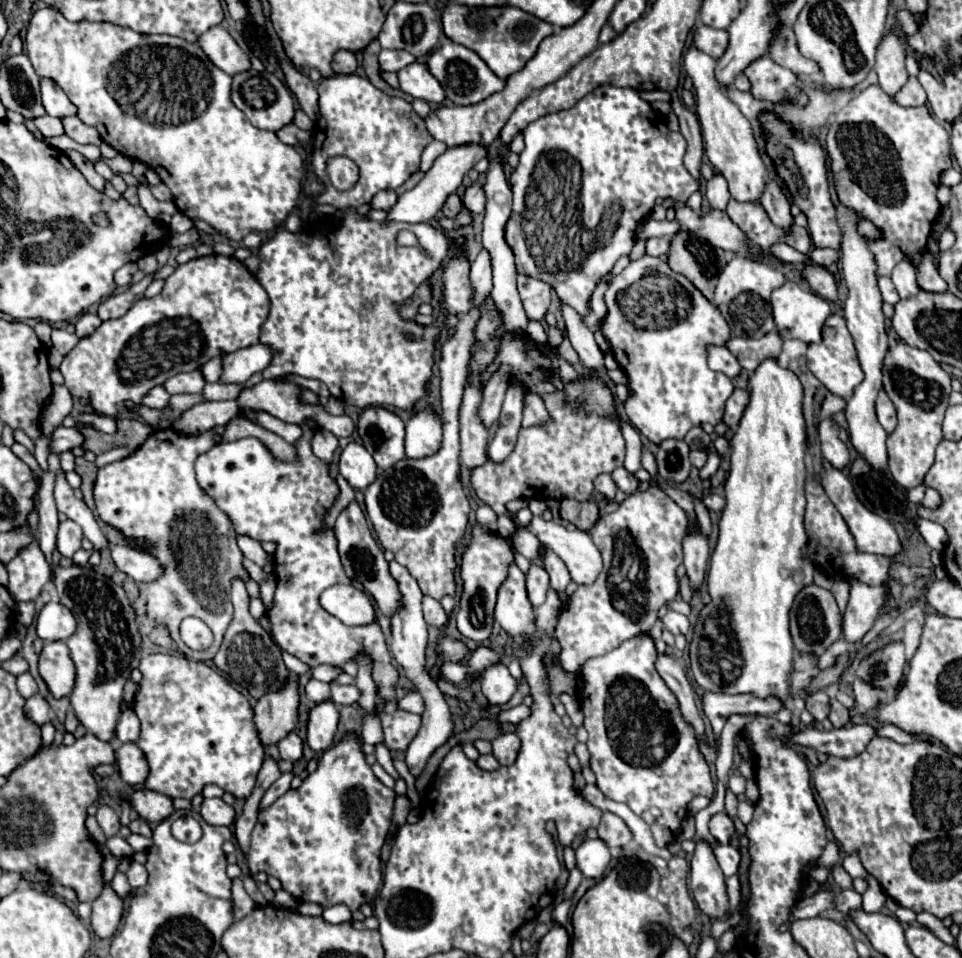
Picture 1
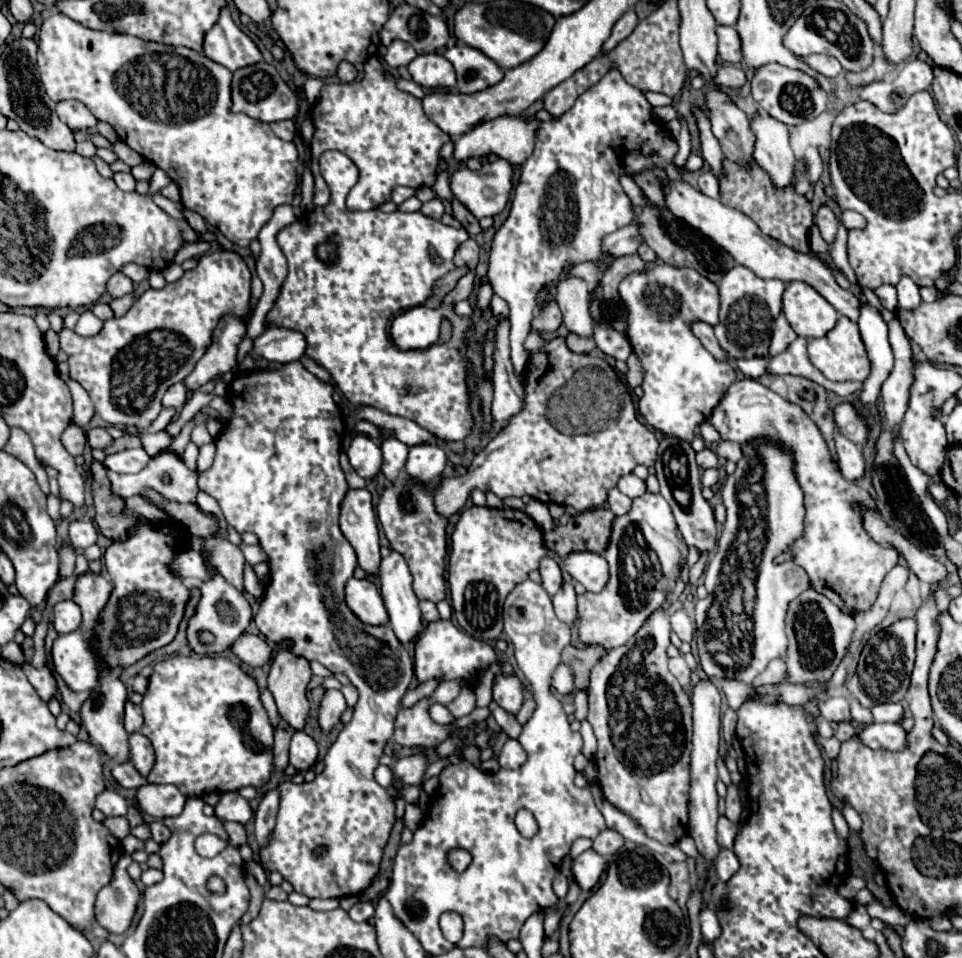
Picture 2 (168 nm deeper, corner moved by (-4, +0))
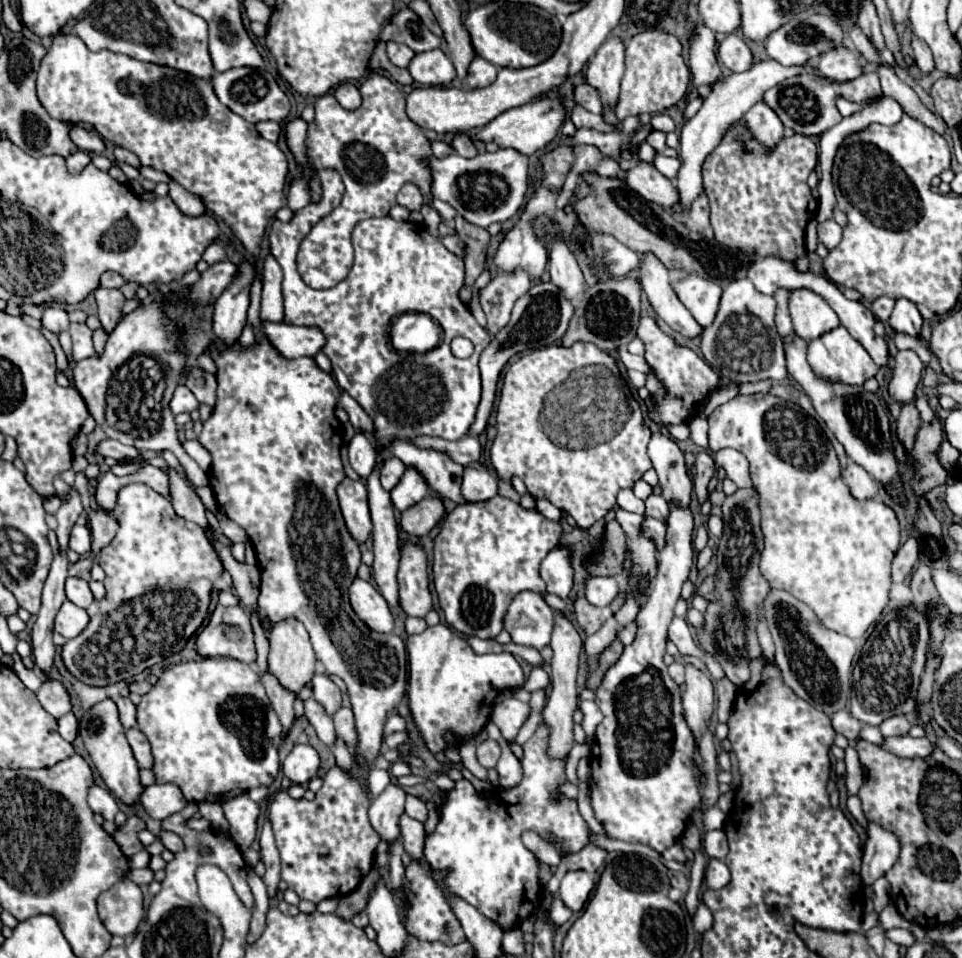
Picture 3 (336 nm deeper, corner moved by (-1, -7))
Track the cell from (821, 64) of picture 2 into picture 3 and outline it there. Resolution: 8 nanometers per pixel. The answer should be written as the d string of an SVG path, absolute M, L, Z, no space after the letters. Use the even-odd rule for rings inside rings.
M839 47L821 55L817 61L817 71L829 81L837 81L837 83L857 79L863 73L859 59L847 47Z

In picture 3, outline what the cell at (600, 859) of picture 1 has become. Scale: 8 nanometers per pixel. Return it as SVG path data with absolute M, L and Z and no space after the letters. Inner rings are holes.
M581 869L567 871L559 887L559 897L567 907L571 907L577 913L583 909L593 887L595 887L595 881L587 871L581 871Z

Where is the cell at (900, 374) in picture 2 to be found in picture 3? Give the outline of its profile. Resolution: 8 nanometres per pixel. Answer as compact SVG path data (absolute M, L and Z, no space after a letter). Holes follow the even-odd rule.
M893 351L893 375L889 381L889 395L899 403L911 403L921 381L923 363L913 351Z

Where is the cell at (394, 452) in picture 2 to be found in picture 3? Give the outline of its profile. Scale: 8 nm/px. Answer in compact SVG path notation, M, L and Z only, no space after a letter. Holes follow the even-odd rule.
M387 457L383 461L383 467L381 467L381 485L383 485L383 489L391 491L399 483L403 471L405 471L405 465L401 463L401 459Z

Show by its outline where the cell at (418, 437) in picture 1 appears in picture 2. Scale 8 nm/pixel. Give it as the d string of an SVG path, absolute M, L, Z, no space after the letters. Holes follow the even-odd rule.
M418 444L410 448L406 474L420 484L434 484L446 466L446 454L436 444Z

